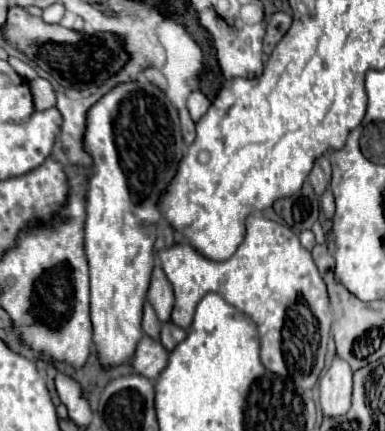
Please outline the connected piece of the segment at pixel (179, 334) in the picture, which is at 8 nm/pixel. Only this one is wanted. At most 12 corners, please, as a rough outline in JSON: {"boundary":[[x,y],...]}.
{"boundary":[[162,324],[162,346],[170,352],[186,338],[186,330]]}

